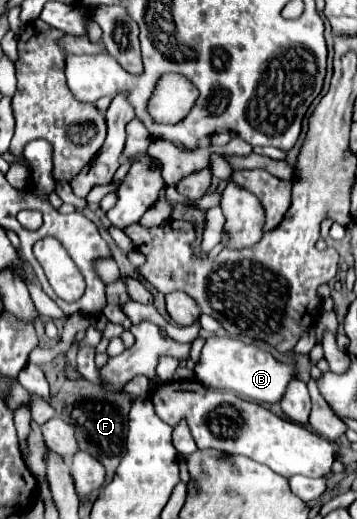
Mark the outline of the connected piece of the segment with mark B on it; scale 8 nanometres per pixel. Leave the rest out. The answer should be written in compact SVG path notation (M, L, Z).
M211 335L205 339L201 349L199 363L193 367L195 379L209 389L225 389L233 391L245 399L255 403L277 403L287 389L287 383L295 377L295 365L281 363L271 357L271 353L247 345L243 341L235 341L227 335Z

